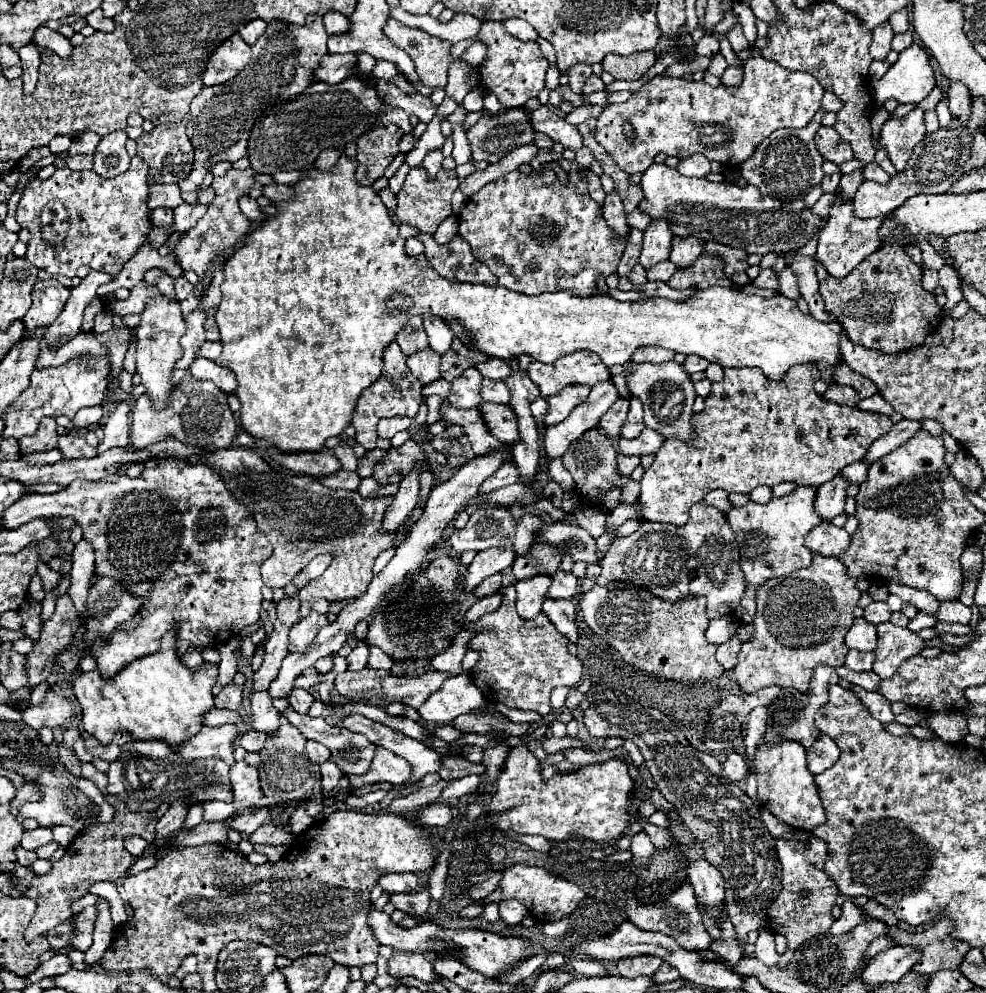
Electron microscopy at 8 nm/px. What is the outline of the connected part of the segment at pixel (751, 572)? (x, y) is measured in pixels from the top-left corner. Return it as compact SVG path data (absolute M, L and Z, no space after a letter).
M798 486L798 490L794 490L790 496L772 498L768 504L748 502L746 506L734 506L726 512L726 520L740 544L740 556L742 556L740 568L746 580L746 594L742 596L740 608L734 612L740 624L752 622L756 612L754 592L760 584L764 584L766 578L784 576L794 570L810 566L812 552L804 546L804 540L808 532L822 522L822 518L818 518L818 512L814 510L814 494L816 488Z

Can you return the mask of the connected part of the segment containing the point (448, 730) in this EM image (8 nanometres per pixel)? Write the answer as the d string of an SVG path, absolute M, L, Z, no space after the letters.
M438 726L438 728L434 728L434 734L438 736L438 738L442 738L442 740L446 740L446 742L454 742L454 740L458 740L462 734L454 728L454 726Z

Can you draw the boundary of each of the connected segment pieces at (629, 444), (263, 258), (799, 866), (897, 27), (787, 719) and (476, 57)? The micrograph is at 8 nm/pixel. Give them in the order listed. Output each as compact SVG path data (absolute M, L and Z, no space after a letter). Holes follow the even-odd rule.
M644 430L638 438L634 438L634 440L626 440L626 438L620 438L618 440L618 450L620 450L620 454L624 454L624 456L630 456L630 454L634 454L634 456L646 456L646 454L654 454L654 452L658 452L658 448L662 446L662 442L664 442L664 438L658 434L658 432L652 432L652 430Z
M340 156L338 164L330 170L330 172L320 172L310 168L308 176L294 184L296 188L296 196L286 200L286 202L278 202L280 212L270 218L268 222L264 222L258 230L250 232L244 246L240 246L228 260L224 266L224 282L220 286L222 290L222 302L216 310L216 324L220 328L220 336L222 336L222 356L216 360L220 366L230 368L236 374L238 380L238 388L236 388L236 396L240 398L240 424L242 428L254 436L254 438L264 438L270 442L270 446L282 450L282 452L290 452L290 454L300 454L300 452L322 452L326 440L330 436L340 436L344 432L344 428L352 422L352 412L356 408L356 402L360 398L360 394L374 384L374 380L378 380L378 376L382 376L384 370L384 360L382 360L382 352L384 348L396 338L398 330L408 322L410 316L424 316L424 314L434 314L446 322L458 322L466 332L468 332L468 342L470 346L474 346L476 350L482 350L490 356L496 358L504 358L504 360L512 360L518 358L520 354L528 354L532 360L538 362L546 362L552 364L554 360L572 354L576 350L588 350L600 356L600 360L606 366L614 366L614 364L626 364L630 362L630 356L634 354L636 348L640 346L662 346L662 348L670 348L674 352L682 352L682 354L696 354L700 358L706 358L708 362L716 362L720 366L756 366L760 368L768 378L772 380L780 380L786 370L790 366L796 364L804 364L804 362L812 362L820 368L822 378L828 380L830 384L834 384L832 380L832 368L842 360L842 352L838 346L838 338L840 338L840 326L834 322L818 322L812 316L806 316L798 310L796 300L790 300L782 294L774 296L774 298L762 298L762 296L752 296L752 294L744 294L740 290L734 288L722 288L722 286L712 286L708 290L700 290L696 296L682 300L682 302L672 302L672 300L664 300L664 298L650 298L644 302L618 302L610 296L590 296L590 298L580 298L574 296L570 292L554 292L554 294L542 294L542 296L526 296L502 286L492 286L492 284L472 284L472 282L450 282L442 276L438 276L434 272L434 268L428 264L426 256L408 256L404 252L404 238L400 238L398 234L398 226L390 220L386 206L382 204L380 196L370 188L370 186L362 186L356 182L356 160L348 160L346 156Z
M816 836L806 840L806 844L794 842L794 840L776 840L776 854L782 864L782 890L780 890L778 898L774 900L772 908L768 910L768 924L770 924L772 932L782 934L788 940L788 950L780 956L778 968L784 968L790 962L794 950L804 940L808 940L816 934L828 932L832 922L836 920L832 916L832 906L836 904L838 888L836 888L834 880L830 880L830 876L826 876L826 872L824 872L826 852L828 852L828 844L824 840L818 840ZM800 890L810 892L810 898L798 900Z
M900 10L900 12L896 12L894 16L890 16L888 22L892 24L892 30L894 30L896 34L908 32L908 28L910 28L910 24L908 24L908 12L906 12L906 10Z
M820 664L814 670L814 692L802 694L802 692L794 692L794 688L782 688L782 696L774 698L772 704L768 706L768 718L770 720L766 724L766 734L764 734L766 742L776 744L782 740L794 740L794 742L802 744L804 748L810 748L816 742L816 738L820 736L820 728L816 728L814 716L826 704L830 684L838 684L838 674L832 666Z
M474 40L474 44L464 52L464 62L478 66L486 58L486 44L482 44L480 40Z

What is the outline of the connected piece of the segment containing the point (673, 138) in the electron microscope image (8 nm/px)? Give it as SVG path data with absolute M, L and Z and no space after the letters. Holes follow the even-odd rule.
M750 58L746 62L742 84L734 88L722 84L712 88L704 80L690 82L684 78L658 74L650 82L646 82L638 92L634 92L634 96L628 102L608 104L598 116L594 138L600 146L606 148L608 156L612 156L614 162L628 174L644 172L654 162L654 156L658 152L664 152L666 156L676 156L680 160L692 154L704 154L708 160L718 160L728 166L740 166L770 132L778 128L806 126L820 108L822 94L824 88L818 84L818 80L814 80L814 76L808 76L806 72L790 72L782 68L778 62L766 58ZM626 122L632 126L634 138L628 138L624 134Z

